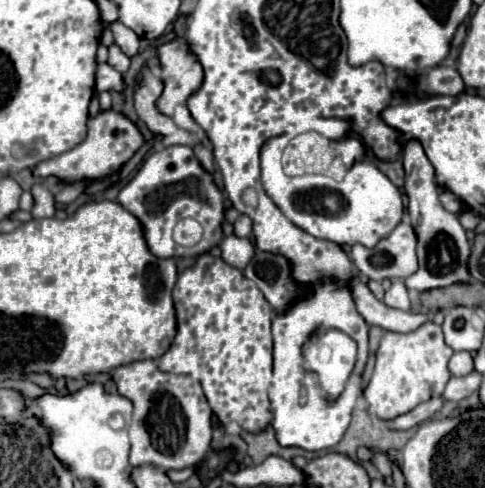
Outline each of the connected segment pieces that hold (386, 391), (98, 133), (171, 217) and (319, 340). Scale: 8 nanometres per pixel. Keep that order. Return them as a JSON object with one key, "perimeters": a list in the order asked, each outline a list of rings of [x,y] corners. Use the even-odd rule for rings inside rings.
{"perimeters":[[[[424,322],[418,330],[408,334],[384,332],[376,354],[372,380],[364,390],[364,398],[370,402],[368,412],[378,418],[396,418],[420,402],[440,396],[446,382],[450,380],[448,360],[452,354],[454,352],[444,344],[442,328],[434,322]]],[[[106,110],[106,112],[100,112],[96,118],[90,118],[88,136],[84,142],[80,142],[76,148],[60,154],[56,158],[50,158],[50,160],[38,164],[34,168],[34,174],[40,178],[58,176],[64,182],[100,180],[100,178],[116,172],[122,164],[126,164],[142,146],[144,146],[144,138],[142,138],[140,130],[136,128],[136,124],[132,124],[126,116],[122,116],[114,110]]],[[[166,146],[150,154],[136,176],[120,190],[118,202],[142,222],[146,244],[158,258],[200,256],[222,240],[224,194],[218,190],[212,174],[194,158],[190,146]],[[182,218],[194,218],[204,228],[202,240],[192,248],[182,248],[172,240],[172,228]]],[[[334,328],[322,330],[310,342],[306,342],[302,346],[302,358],[304,358],[302,368],[306,372],[314,372],[318,376],[318,386],[326,394],[326,400],[334,402],[342,394],[342,390],[344,390],[352,370],[354,370],[354,364],[356,364],[356,342],[348,334],[344,334],[342,330],[334,330]]]]}

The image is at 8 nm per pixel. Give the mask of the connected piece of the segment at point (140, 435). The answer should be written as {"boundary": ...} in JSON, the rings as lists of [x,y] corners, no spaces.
{"boundary":[[[142,360],[120,366],[112,372],[118,392],[134,404],[130,424],[130,464],[160,466],[162,470],[182,470],[198,464],[210,450],[212,410],[202,394],[202,386],[184,374],[158,370],[156,360]]]}

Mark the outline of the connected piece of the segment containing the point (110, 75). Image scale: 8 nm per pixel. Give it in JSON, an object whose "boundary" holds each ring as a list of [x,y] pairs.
{"boundary":[[[98,64],[98,72],[96,72],[96,90],[98,92],[124,92],[126,84],[124,84],[124,76],[114,70],[110,64]]]}

